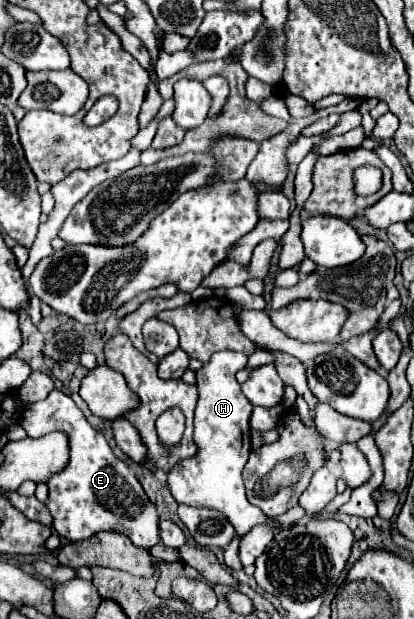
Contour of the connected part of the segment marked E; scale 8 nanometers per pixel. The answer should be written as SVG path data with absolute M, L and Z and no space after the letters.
M52 391L46 399L32 403L24 409L24 415L20 417L20 425L26 429L28 437L42 437L54 431L64 431L68 435L68 451L70 451L70 459L68 459L68 467L64 467L64 471L60 471L58 475L52 475L52 479L48 479L48 499L46 499L46 509L52 515L52 527L56 529L56 533L68 541L82 541L92 537L98 531L118 531L124 533L132 539L134 545L138 547L146 547L152 549L156 543L160 543L158 537L158 513L156 507L152 505L152 501L146 497L140 481L136 479L134 471L120 461L112 449L108 447L106 439L102 433L98 433L84 417L84 413L78 409L78 405L62 391Z

